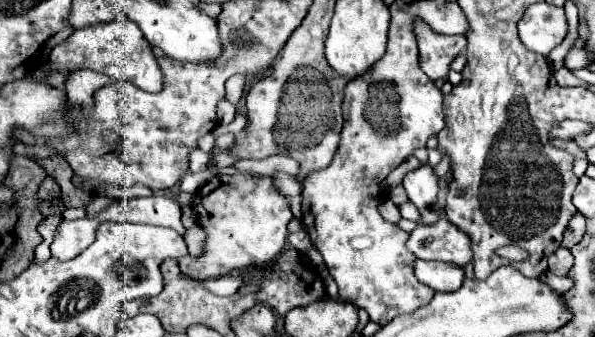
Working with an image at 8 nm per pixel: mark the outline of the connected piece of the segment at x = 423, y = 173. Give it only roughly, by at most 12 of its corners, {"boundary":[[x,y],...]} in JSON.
{"boundary":[[429,165],[403,179],[423,225],[439,219],[435,173]]}

